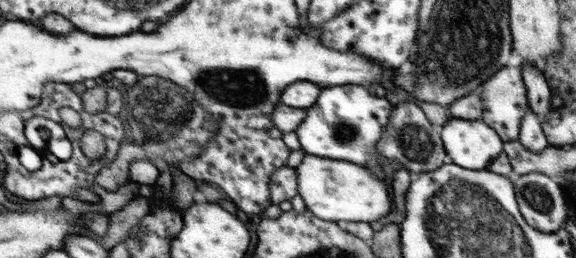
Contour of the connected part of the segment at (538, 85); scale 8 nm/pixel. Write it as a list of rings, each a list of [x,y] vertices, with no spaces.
[[[526,61],[521,62],[521,65],[524,69],[525,85],[528,87],[529,109],[534,111],[542,121],[552,110],[550,99],[553,95],[550,86],[543,72],[536,69],[534,65],[530,65]]]

